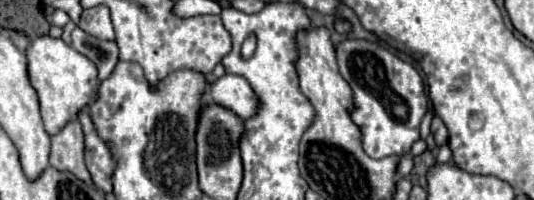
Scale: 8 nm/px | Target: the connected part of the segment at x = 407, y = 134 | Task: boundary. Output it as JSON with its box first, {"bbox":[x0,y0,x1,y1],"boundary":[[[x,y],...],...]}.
{"bbox":[337,39,429,159],"boundary":[[[347,39],[339,43],[337,61],[343,79],[353,89],[355,111],[351,117],[361,129],[365,153],[375,159],[409,153],[411,145],[419,139],[419,125],[429,105],[423,77],[417,73],[417,69],[379,47],[375,41],[365,39]]]}

